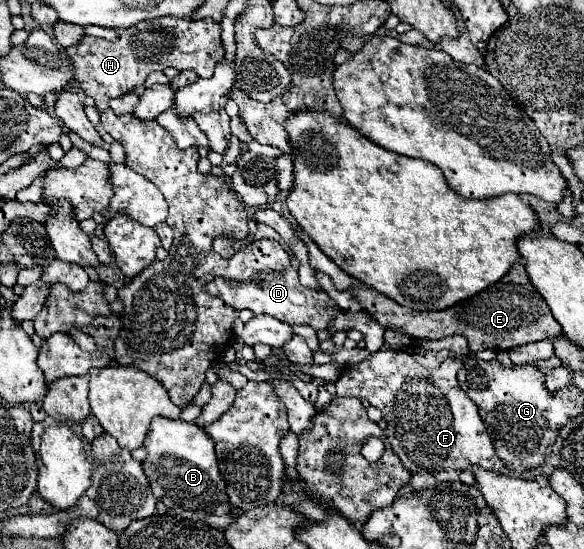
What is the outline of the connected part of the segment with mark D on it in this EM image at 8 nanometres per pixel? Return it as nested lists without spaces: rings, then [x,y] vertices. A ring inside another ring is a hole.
[[[290,255],[290,267],[284,269],[282,273],[266,273],[250,281],[228,281],[228,279],[212,279],[210,283],[204,285],[204,289],[220,297],[226,305],[234,309],[250,309],[254,315],[272,315],[280,321],[286,321],[290,325],[310,325],[316,331],[328,329],[328,319],[332,321],[338,313],[340,307],[334,303],[334,299],[328,297],[326,291],[322,289],[308,289],[302,287],[298,281],[298,259]],[[330,299],[330,307],[328,307]],[[330,313],[330,317],[328,317]]]

